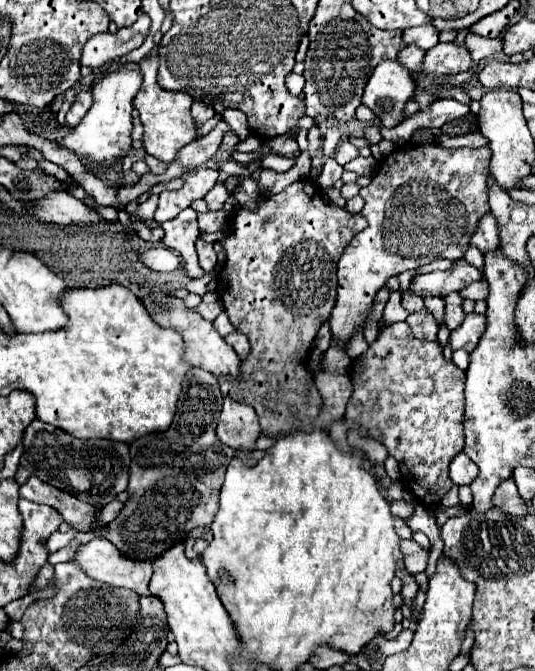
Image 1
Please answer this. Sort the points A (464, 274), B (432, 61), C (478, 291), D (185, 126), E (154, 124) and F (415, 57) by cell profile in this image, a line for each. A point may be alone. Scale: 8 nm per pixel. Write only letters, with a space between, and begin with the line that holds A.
A
B
C
D E
F

